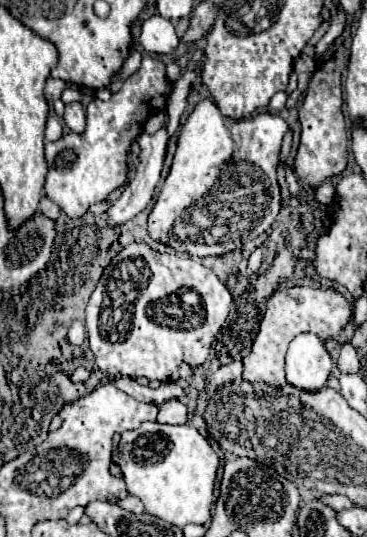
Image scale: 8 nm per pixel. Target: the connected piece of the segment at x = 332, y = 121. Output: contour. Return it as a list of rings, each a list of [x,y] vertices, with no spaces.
[[[339,45],[333,57],[317,67],[304,96],[303,108],[299,112],[302,129],[299,151],[295,157],[295,169],[305,189],[309,187],[317,189],[319,183],[339,175],[347,167],[347,131],[345,131],[345,119],[341,111],[341,103],[343,103],[341,73],[345,67],[347,67],[347,53],[345,53],[345,47]]]

